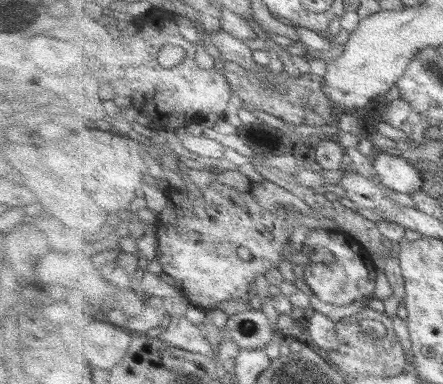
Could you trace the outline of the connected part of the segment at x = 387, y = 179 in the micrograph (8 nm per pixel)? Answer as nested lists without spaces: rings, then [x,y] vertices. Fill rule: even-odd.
[[[379,152],[373,159],[381,182],[399,193],[412,194],[422,191],[423,178],[417,167],[403,157]]]

